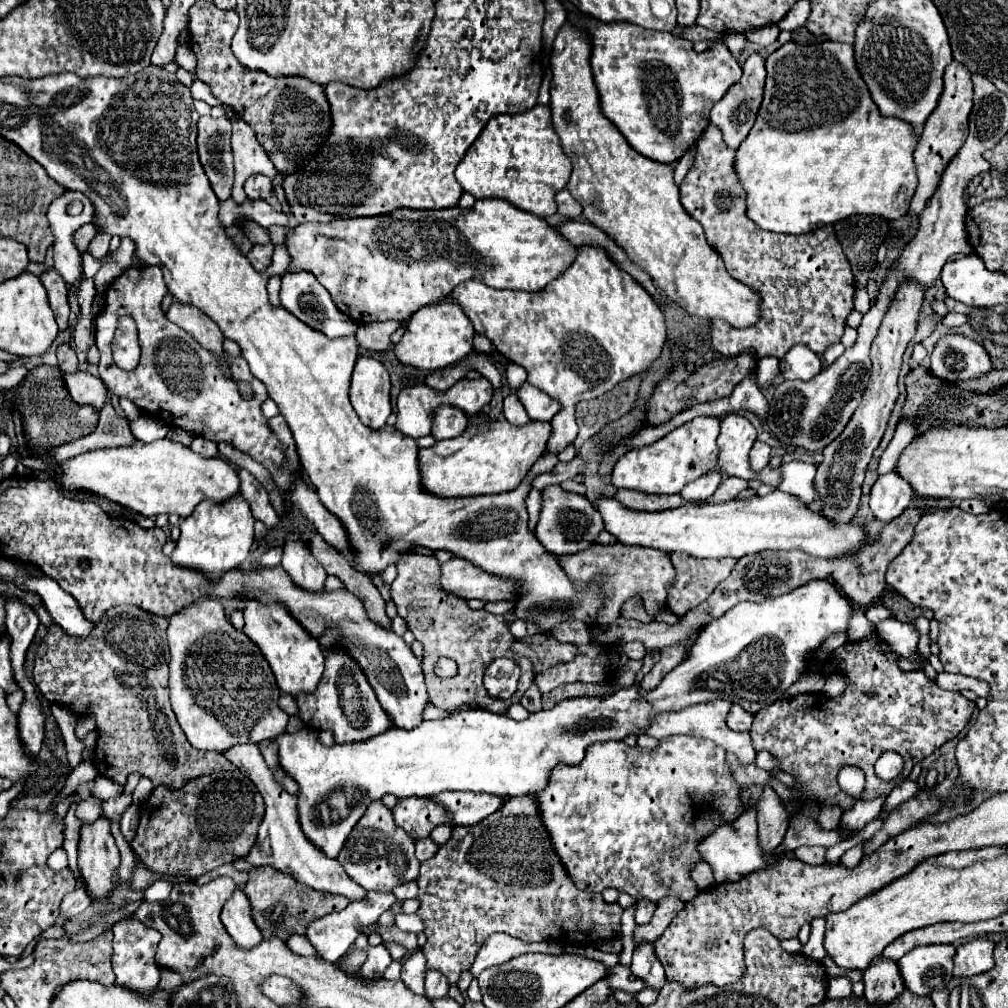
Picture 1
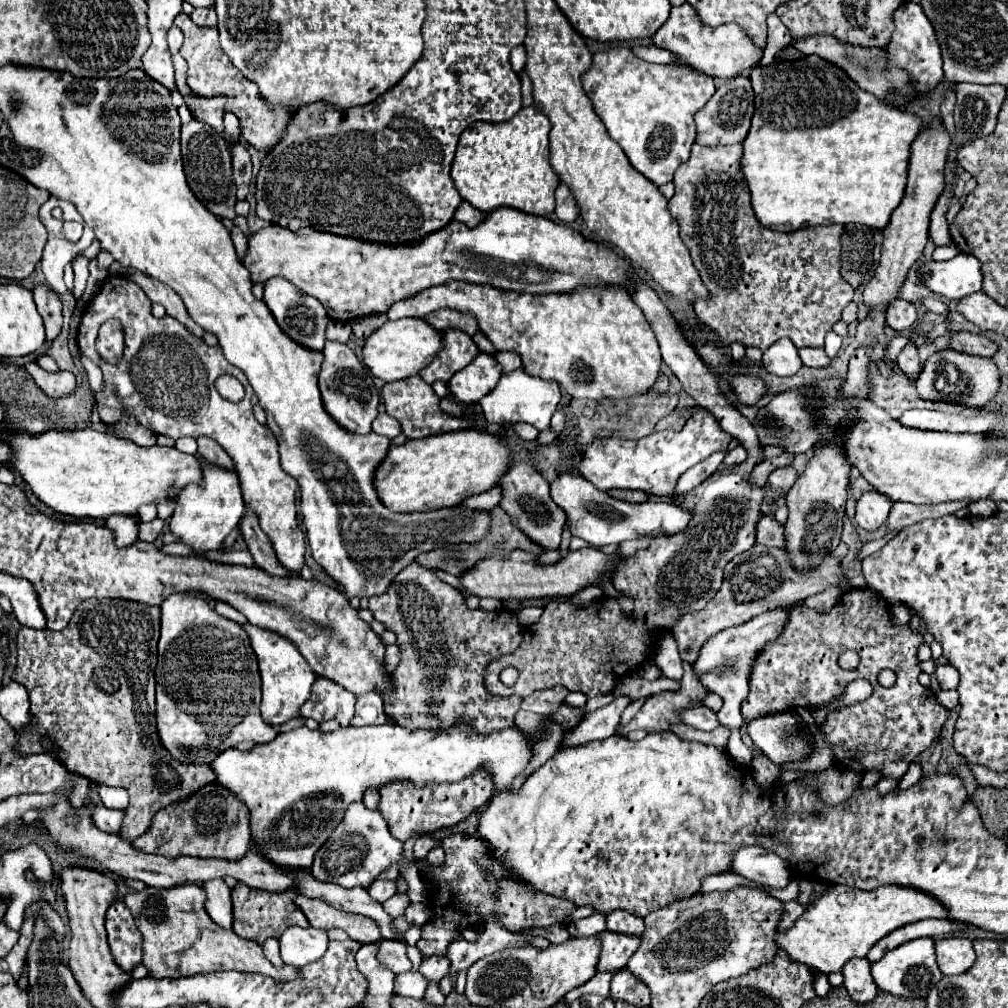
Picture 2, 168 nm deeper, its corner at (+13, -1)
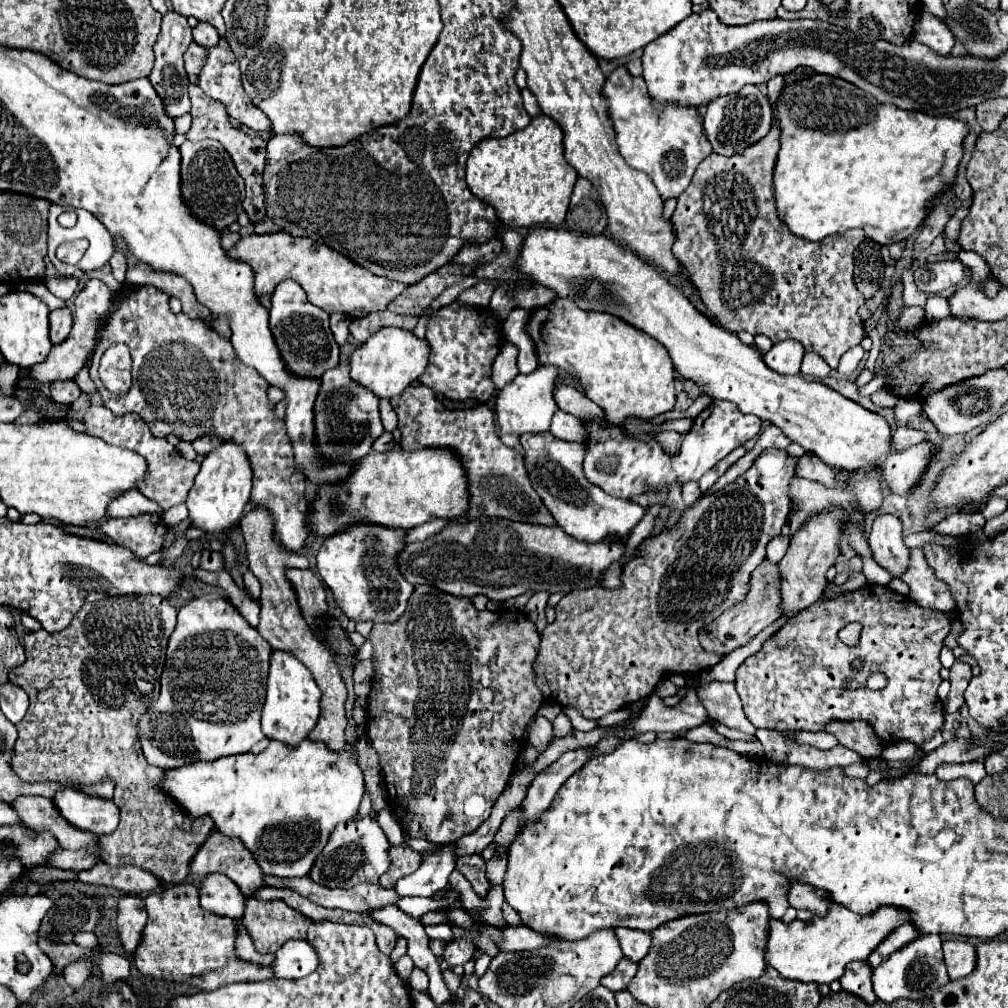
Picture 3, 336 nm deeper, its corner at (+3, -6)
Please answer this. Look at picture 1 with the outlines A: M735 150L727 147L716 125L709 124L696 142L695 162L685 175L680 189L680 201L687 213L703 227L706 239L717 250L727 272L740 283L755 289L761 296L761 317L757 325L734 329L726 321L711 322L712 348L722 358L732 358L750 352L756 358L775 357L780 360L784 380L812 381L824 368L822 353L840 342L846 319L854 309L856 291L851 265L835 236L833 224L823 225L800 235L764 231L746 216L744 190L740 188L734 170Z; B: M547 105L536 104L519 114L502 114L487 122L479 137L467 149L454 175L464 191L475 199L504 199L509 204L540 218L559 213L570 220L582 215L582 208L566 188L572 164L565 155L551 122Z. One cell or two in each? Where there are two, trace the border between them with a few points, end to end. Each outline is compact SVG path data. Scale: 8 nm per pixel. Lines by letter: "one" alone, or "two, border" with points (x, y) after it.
A: two, border (820, 357), (808, 346), (795, 344), (779, 359)
B: two, border (565, 188), (562, 188), (554, 196), (556, 212)

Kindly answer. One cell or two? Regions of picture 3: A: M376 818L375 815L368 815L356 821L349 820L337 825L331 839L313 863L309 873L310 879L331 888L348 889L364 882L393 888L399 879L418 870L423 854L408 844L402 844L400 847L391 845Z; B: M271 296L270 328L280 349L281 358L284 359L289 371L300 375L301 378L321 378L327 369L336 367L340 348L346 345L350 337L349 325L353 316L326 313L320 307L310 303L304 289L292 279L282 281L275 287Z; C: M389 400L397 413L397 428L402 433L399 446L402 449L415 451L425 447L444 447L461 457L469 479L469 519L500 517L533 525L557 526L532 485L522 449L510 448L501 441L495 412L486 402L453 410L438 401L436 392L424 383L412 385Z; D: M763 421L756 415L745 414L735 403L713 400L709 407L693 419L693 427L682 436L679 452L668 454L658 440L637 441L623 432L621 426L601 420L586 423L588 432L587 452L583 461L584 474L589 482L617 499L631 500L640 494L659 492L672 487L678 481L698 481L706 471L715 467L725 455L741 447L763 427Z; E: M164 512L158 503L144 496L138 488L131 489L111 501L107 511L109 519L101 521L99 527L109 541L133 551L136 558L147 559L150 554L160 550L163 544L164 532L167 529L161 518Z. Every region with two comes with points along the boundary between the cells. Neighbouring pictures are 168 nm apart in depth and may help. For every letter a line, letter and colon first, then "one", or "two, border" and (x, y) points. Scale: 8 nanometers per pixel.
A: two, border (392, 845), (388, 852), (390, 864), (379, 877), (379, 883)
B: two, border (330, 314), (329, 328), (339, 348)
C: one
D: one
E: two, border (160, 516), (147, 513), (109, 518)

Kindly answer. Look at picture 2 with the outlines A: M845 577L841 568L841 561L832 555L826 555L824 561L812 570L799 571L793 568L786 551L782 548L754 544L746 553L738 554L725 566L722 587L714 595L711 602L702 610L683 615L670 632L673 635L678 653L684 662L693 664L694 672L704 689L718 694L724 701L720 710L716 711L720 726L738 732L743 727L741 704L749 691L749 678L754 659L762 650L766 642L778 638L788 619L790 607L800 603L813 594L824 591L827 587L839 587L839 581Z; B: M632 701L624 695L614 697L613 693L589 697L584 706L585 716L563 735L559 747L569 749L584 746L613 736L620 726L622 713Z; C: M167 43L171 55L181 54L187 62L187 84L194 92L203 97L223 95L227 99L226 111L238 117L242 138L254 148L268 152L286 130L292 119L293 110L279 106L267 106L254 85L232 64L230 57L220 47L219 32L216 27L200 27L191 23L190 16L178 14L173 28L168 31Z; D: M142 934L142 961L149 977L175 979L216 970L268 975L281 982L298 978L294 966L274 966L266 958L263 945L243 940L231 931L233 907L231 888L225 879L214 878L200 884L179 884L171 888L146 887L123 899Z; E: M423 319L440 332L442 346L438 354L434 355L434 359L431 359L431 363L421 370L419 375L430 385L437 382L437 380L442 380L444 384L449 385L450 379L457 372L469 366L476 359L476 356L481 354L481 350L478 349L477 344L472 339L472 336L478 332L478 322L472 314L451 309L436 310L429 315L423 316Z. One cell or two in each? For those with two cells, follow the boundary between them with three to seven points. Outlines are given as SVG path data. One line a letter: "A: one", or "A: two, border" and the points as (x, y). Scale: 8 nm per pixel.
A: two, border (788, 609), (770, 609), (739, 625), (721, 629), (699, 649), (693, 663)
B: two, border (615, 697), (606, 705), (585, 713)
C: two, border (174, 25), (180, 30), (182, 35), (179, 52)
D: two, border (201, 884), (205, 891), (203, 902), (205, 911), (216, 923), (230, 931)
E: two, border (438, 330), (454, 326), (464, 329), (472, 335)

